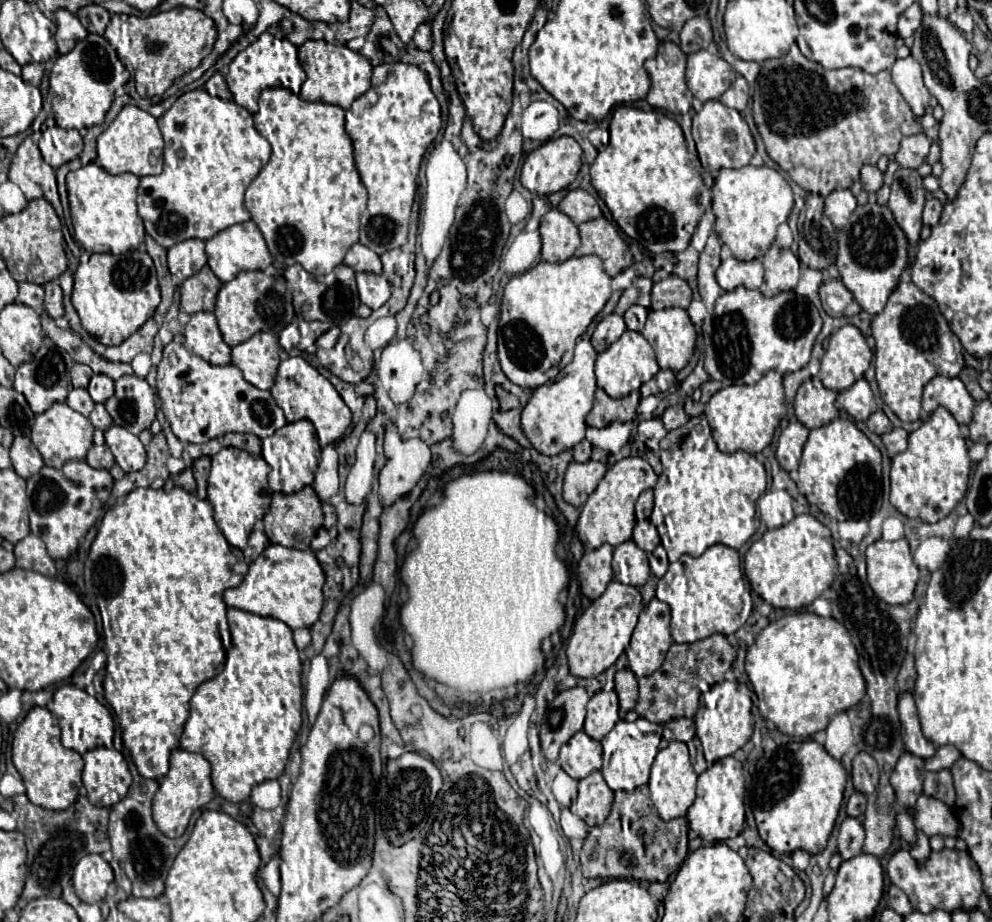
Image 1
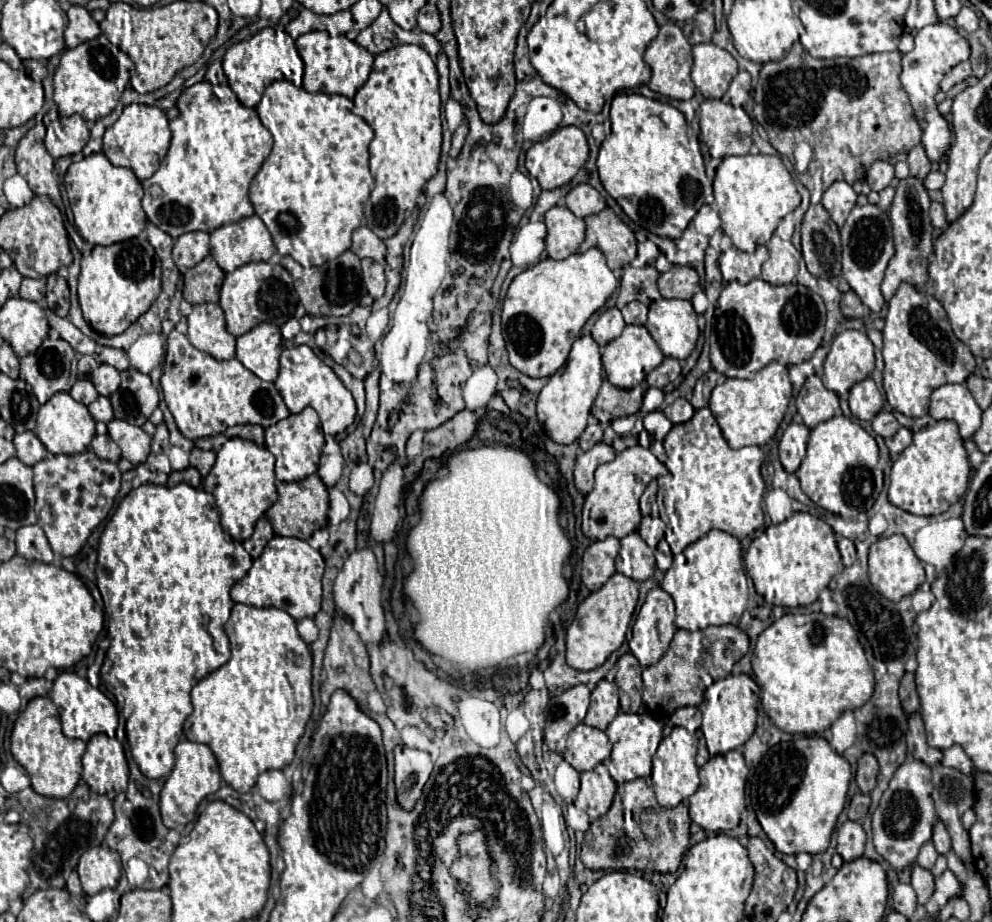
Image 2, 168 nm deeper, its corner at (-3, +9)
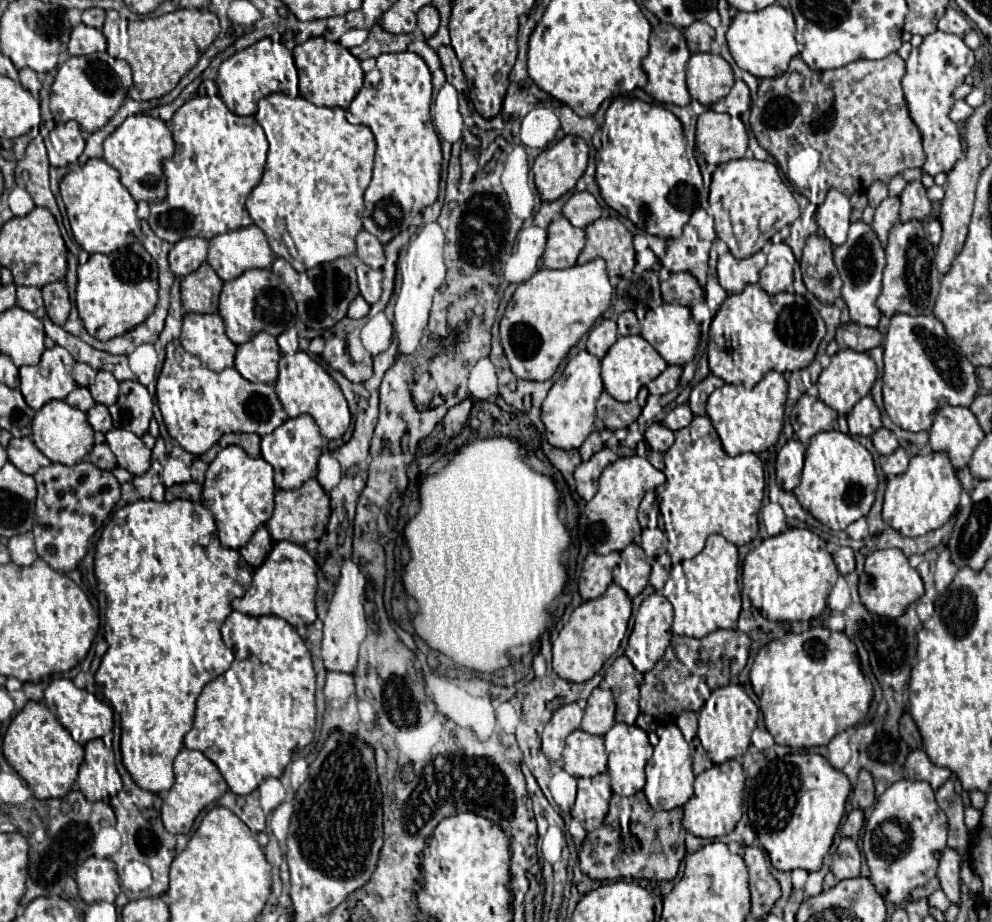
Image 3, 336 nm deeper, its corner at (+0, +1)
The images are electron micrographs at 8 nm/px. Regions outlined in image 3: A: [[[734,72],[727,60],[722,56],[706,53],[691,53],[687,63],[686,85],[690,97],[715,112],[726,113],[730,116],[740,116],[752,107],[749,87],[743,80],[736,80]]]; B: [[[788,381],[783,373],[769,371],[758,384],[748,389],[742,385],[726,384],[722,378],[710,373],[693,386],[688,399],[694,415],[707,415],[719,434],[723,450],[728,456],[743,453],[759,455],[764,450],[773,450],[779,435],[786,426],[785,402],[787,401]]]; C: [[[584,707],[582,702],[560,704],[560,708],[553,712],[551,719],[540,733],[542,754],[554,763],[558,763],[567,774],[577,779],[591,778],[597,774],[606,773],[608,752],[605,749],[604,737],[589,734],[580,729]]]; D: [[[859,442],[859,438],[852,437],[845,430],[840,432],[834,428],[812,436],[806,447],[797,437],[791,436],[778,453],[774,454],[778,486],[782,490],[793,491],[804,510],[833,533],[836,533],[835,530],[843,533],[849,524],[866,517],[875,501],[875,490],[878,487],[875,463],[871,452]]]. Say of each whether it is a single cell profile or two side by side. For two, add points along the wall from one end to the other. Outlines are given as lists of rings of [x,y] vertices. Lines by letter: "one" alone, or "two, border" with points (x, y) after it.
A: two, border (736, 80), (728, 92), (711, 107)
B: two, border (725, 384), (718, 387), (706, 399), (706, 414)
C: two, border (579, 729), (575, 729), (565, 739), (558, 762)
D: two, border (806, 447), (798, 483), (791, 490)

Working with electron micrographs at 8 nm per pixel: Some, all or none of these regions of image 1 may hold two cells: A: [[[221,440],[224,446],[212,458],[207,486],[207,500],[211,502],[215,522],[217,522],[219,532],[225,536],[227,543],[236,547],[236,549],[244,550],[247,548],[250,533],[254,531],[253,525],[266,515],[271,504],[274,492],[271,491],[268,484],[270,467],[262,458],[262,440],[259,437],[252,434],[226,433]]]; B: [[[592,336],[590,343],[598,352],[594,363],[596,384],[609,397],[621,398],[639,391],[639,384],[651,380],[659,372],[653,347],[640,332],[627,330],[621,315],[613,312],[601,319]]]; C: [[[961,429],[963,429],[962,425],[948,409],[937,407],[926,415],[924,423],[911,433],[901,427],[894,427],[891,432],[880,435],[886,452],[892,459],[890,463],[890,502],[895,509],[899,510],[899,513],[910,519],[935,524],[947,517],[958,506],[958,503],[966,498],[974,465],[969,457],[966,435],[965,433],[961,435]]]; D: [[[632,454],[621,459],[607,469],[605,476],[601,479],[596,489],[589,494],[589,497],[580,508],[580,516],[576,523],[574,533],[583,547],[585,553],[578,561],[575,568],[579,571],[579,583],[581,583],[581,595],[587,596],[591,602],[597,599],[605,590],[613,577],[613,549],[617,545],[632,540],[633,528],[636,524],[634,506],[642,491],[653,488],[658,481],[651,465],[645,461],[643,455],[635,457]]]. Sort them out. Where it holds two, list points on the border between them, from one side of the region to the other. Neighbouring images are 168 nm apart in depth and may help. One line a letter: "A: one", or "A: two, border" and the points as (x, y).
A: two, border (224, 446), (234, 446), (246, 450), (254, 456), (261, 456)
B: two, border (626, 330), (612, 342), (598, 353)
C: two, border (909, 433), (906, 447), (891, 457)
D: two, border (614, 547), (605, 542), (597, 548), (585, 550)

